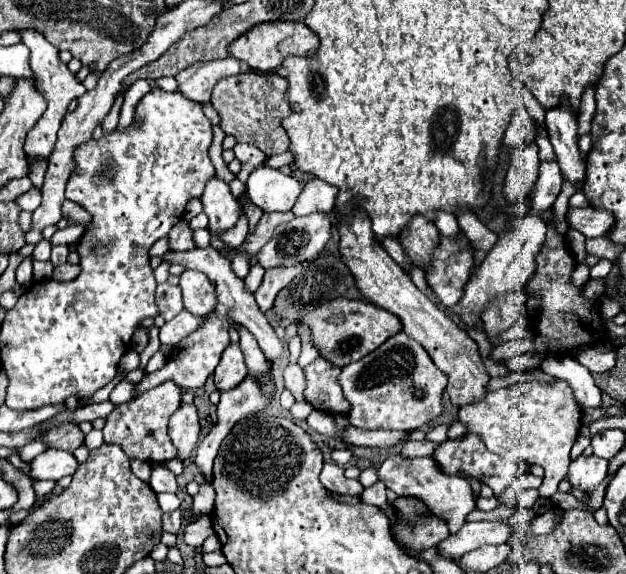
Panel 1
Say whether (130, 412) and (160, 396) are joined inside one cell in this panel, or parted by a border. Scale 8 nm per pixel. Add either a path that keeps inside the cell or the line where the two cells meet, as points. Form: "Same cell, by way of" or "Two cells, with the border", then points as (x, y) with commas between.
Same cell, by way of (142, 401)

